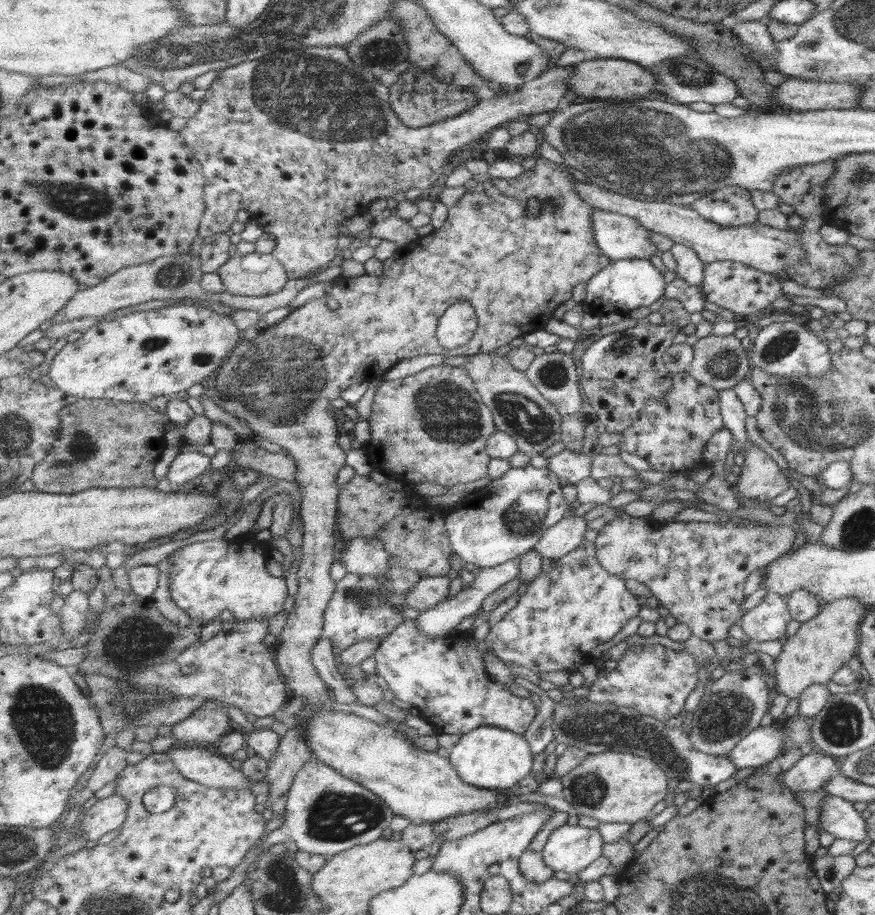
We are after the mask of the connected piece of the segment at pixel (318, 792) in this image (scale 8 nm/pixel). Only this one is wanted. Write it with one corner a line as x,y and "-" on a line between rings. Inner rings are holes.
313,758
295,776
288,792
284,829
289,836
290,847
298,851
334,856
357,845
366,845
381,839
383,832
392,826
395,812
386,800
375,795
353,779
346,778
333,767

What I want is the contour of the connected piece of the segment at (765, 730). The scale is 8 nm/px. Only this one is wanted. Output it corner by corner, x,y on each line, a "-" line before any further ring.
763,723
735,743
726,758
737,769
762,767
781,753
785,744
784,736
785,732
781,728

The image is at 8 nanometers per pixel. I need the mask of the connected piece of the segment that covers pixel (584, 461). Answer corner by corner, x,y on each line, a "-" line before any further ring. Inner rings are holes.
564,449
549,457
548,467
561,478
566,478
569,484
576,485
579,481
591,477
593,459
582,452

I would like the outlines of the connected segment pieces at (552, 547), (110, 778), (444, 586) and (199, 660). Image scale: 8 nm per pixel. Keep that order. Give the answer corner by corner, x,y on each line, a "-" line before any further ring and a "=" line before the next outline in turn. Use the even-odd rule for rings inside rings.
568,513
562,521
557,522
555,526
551,526
543,534
542,542
539,542
535,550
555,561
582,546
587,529
588,522
585,520
585,515
576,516
=
111,746
96,764
86,788
95,793
106,784
117,781
122,772
130,766
128,757
129,750
121,748
121,746
=
421,577
419,583
407,593
407,607
427,611
449,599
448,577
=
269,617
259,618
245,621
236,620
233,624
233,629
230,632
218,632
216,637
206,640
204,642
195,642
191,646
187,646
183,650
183,654
179,654
179,658
175,660
167,660
167,662
159,662
154,666
149,666
149,668
143,668
142,670
135,670
134,673
130,674
130,677
126,677
125,680
114,680
112,678
107,678
103,674
93,674
93,676
87,676
85,681
89,688
89,696
93,706
96,706
99,717
101,717
101,723
103,723
103,731
105,731
105,736
108,734
115,738
116,734
119,734
122,730
127,730
127,728
136,728
138,726
152,725
158,728
160,724
173,726
175,723
183,721
195,714
195,711
207,701
207,699
217,699
223,703
223,707
228,709
229,704
238,707
244,714
253,714
256,717
263,716
273,716
277,712
277,708
281,708
281,704
287,700
287,688
285,688
285,682
281,678
281,674
277,672
277,666
275,666
275,660
269,656
269,648
265,646
263,638
269,634

